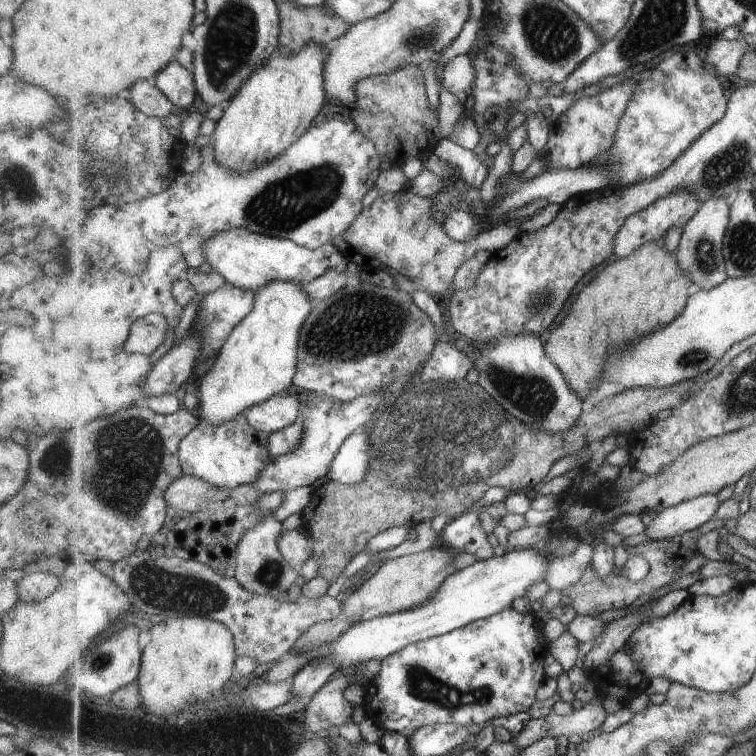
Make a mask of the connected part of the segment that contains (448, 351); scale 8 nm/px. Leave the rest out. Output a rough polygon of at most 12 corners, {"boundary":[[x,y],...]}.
{"boundary":[[439,341],[423,380],[462,381],[475,362]]}

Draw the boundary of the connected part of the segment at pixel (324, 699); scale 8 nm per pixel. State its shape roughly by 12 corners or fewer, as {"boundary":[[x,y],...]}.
{"boundary":[[336,674],[306,703],[304,728],[315,733],[354,722]]}

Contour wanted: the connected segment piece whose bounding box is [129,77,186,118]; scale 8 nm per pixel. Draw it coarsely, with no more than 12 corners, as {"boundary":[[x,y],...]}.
{"boundary":[[156,77],[129,90],[132,103],[147,116],[185,116],[157,88]]}

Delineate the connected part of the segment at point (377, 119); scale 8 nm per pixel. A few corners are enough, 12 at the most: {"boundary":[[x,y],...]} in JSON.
{"boundary":[[424,70],[355,84],[353,122],[384,169],[434,154]]}

